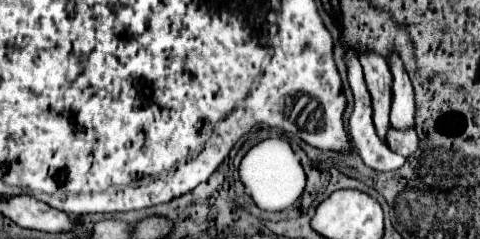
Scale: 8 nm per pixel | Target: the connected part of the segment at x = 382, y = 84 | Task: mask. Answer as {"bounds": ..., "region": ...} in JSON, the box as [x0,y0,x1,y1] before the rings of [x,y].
{"bounds":[359,50,391,140],"region":[[[365,50],[359,54],[359,62],[363,66],[365,86],[371,94],[373,104],[373,124],[377,128],[377,134],[385,140],[387,130],[391,128],[389,122],[389,110],[391,110],[391,72],[385,64],[385,58],[373,50]]]}

